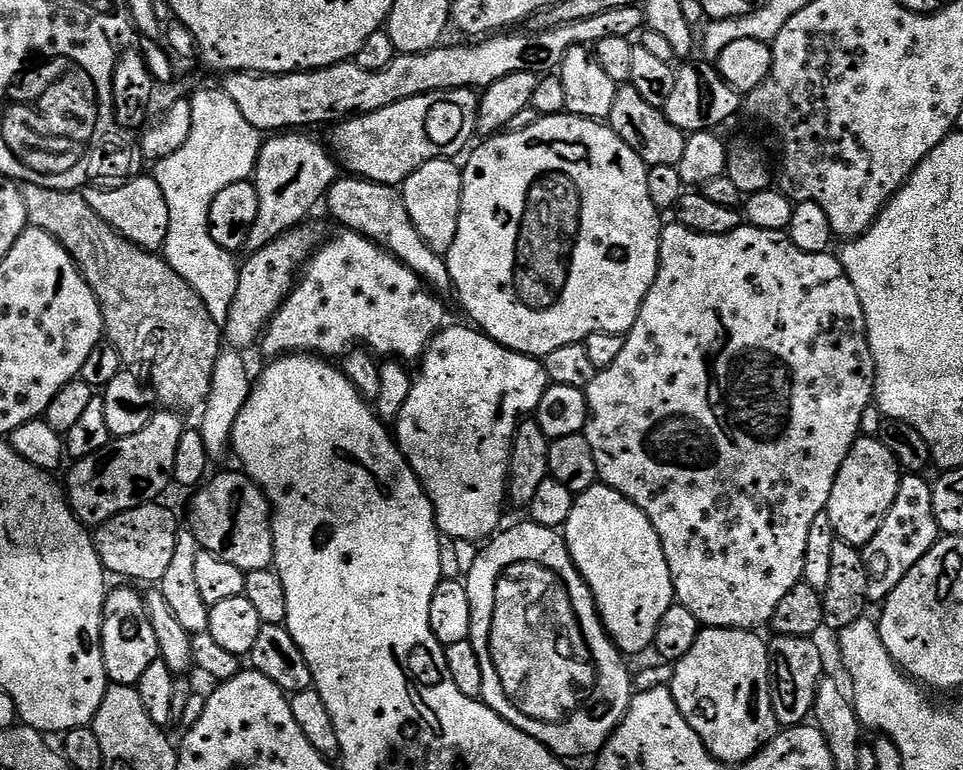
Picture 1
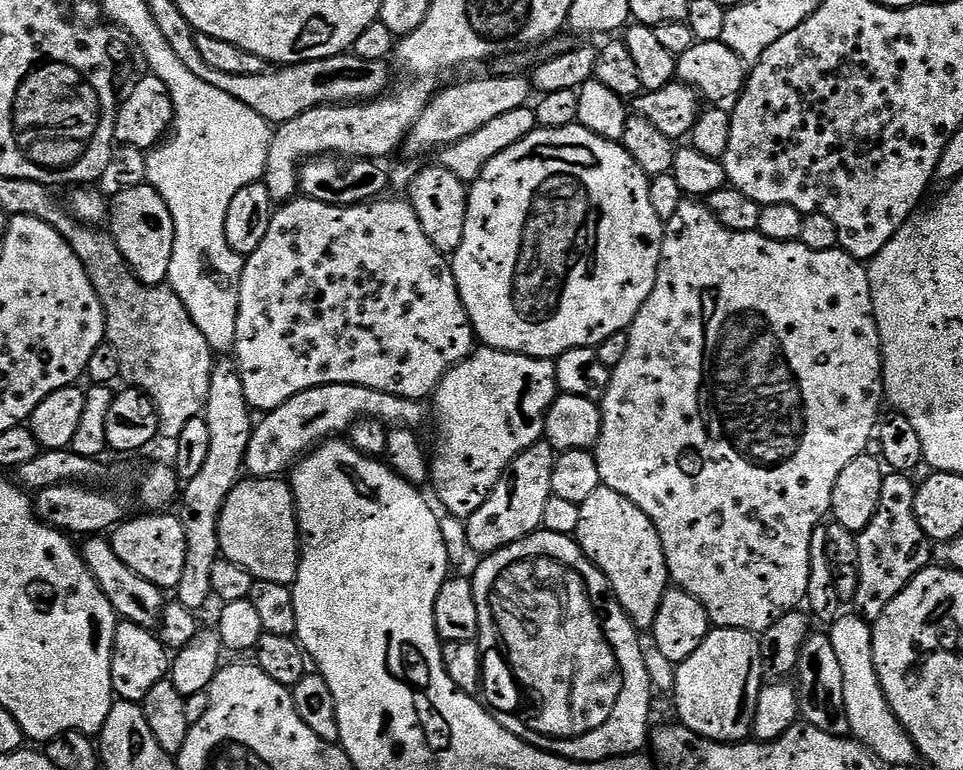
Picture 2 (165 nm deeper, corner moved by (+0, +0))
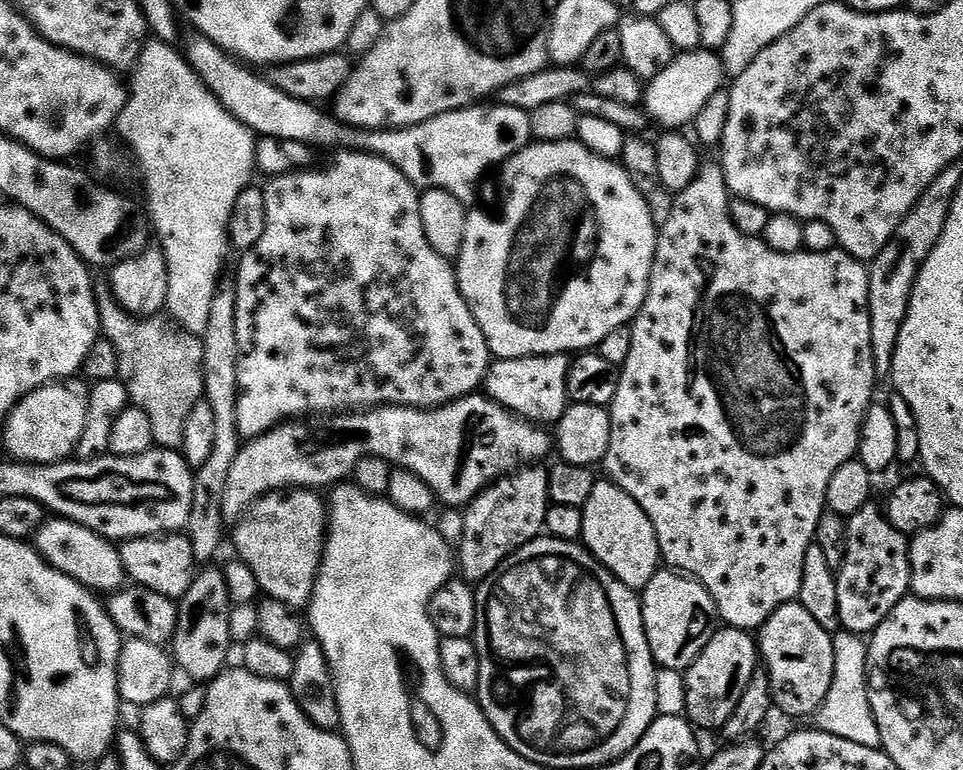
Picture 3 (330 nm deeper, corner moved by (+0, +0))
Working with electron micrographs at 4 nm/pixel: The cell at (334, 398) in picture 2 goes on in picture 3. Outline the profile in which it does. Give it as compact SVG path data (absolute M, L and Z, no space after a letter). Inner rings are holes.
M484 394L463 396L461 400L444 404L441 408L407 408L401 404L390 404L352 410L337 415L333 420L336 421L329 428L311 428L308 422L285 422L279 428L247 441L241 447L238 458L234 458L230 478L226 480L226 494L222 498L225 525L238 525L247 516L249 508L271 492L328 490L339 486L355 473L358 464L367 456L389 460L397 469L414 473L428 484L441 505L449 509L463 509L497 480L512 475L521 466L539 465L544 462L540 460L554 452L554 436L547 427L523 420Z

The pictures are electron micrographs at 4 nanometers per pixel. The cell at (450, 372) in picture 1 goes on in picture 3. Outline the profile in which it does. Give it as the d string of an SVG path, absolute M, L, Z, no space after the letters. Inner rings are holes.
M527 356L517 360L496 360L486 381L486 395L489 400L509 408L523 420L531 420L541 426L555 425L567 410L568 372L570 360L563 356ZM488 388L488 389L487 389Z

